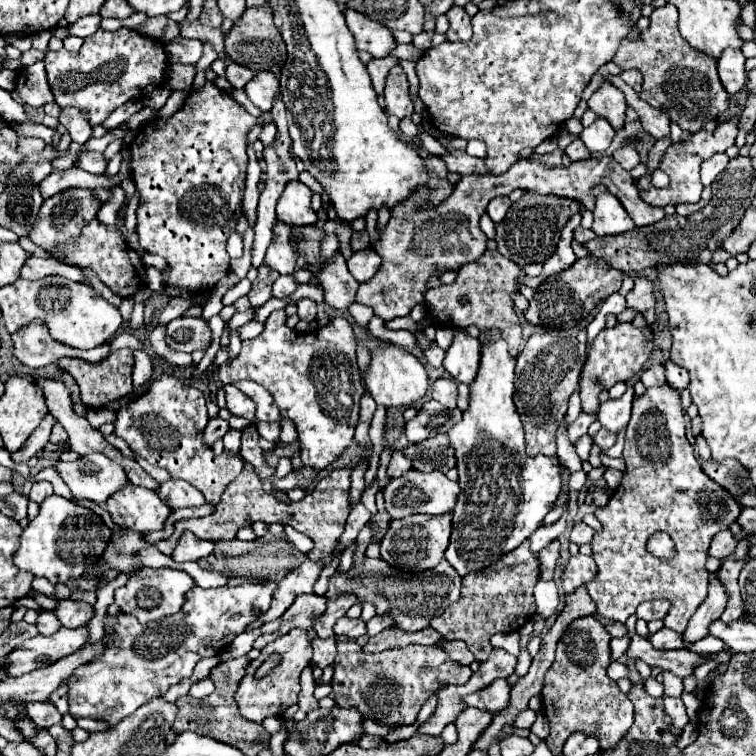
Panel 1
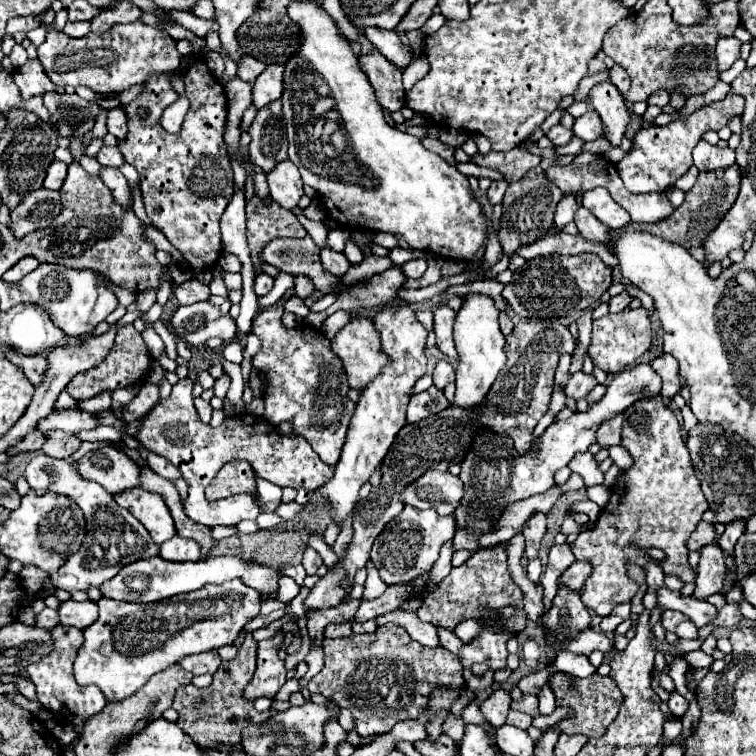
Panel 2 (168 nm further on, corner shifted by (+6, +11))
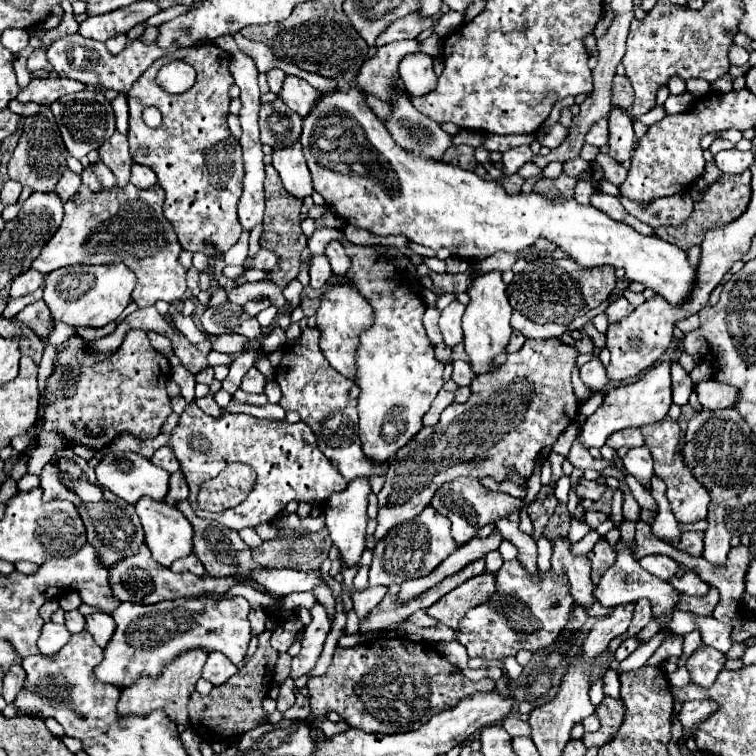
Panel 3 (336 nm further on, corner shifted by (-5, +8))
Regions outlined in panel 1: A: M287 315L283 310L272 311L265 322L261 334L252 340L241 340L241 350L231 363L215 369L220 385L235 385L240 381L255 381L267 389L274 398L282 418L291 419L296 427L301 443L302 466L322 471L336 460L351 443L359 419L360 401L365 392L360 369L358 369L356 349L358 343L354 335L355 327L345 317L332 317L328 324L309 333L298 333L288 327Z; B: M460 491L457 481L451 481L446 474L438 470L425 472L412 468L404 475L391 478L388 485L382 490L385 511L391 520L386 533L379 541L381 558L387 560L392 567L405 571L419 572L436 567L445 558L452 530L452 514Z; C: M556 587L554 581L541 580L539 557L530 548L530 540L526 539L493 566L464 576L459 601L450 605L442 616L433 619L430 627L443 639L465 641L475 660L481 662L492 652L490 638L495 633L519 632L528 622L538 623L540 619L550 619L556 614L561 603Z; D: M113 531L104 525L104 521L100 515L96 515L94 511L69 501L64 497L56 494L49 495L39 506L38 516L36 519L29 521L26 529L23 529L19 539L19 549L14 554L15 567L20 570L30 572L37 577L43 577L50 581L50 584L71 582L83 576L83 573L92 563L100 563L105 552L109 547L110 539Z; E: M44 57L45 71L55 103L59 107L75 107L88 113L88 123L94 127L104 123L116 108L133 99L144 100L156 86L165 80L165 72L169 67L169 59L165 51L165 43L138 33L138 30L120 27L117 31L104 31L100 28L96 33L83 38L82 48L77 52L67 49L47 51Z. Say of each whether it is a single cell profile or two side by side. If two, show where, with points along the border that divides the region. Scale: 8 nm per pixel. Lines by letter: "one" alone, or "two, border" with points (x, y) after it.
A: one
B: two, border (451, 514), (449, 512), (441, 514), (415, 513), (404, 518), (391, 520)
C: two, border (540, 579), (532, 589), (535, 610), (530, 619), (531, 621)
D: one
E: one

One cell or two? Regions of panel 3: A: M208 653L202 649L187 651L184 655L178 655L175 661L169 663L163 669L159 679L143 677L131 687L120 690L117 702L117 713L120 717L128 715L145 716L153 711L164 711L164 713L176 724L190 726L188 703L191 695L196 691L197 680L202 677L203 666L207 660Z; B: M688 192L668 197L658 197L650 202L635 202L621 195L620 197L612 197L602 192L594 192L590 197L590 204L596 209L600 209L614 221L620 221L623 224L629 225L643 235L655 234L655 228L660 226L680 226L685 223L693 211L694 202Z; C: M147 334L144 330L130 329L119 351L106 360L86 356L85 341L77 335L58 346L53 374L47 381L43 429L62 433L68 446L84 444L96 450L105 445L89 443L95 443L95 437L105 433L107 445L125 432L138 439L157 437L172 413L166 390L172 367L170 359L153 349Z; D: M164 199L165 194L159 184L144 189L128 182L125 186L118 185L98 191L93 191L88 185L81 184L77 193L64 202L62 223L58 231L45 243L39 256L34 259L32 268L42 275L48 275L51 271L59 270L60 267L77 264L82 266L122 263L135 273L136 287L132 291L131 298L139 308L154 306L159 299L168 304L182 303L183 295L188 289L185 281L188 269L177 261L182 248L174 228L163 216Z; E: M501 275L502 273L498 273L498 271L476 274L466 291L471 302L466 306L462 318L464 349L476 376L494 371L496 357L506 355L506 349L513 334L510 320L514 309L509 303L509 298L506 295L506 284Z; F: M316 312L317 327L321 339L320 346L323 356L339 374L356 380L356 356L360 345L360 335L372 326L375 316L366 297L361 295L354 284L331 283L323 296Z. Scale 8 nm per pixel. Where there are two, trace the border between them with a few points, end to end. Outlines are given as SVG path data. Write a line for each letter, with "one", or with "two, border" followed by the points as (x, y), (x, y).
A: one
B: two, border (618, 198), (618, 201), (630, 214), (654, 228)
C: one
D: one
E: one
F: one

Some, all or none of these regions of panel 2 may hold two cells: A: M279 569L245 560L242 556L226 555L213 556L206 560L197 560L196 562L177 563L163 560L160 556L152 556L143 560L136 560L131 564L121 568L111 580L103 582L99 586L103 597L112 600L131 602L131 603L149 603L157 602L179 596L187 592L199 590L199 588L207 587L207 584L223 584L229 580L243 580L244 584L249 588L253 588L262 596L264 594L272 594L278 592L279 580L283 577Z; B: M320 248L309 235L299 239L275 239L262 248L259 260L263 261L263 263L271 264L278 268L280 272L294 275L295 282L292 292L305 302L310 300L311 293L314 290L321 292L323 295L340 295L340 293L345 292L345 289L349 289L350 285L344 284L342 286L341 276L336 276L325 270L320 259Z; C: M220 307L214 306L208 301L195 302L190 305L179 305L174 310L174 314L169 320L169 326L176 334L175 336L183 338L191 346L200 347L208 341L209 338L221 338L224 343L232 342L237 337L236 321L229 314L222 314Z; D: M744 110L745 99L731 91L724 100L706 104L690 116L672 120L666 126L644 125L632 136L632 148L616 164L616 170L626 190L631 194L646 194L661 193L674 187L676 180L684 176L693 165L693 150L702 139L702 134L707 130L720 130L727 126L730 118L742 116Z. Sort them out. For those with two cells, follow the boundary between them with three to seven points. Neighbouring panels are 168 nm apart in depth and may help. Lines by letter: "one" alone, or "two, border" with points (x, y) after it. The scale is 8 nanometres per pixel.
A: one
B: two, border (294, 276), (300, 273), (306, 274), (315, 289)
C: one
D: one

